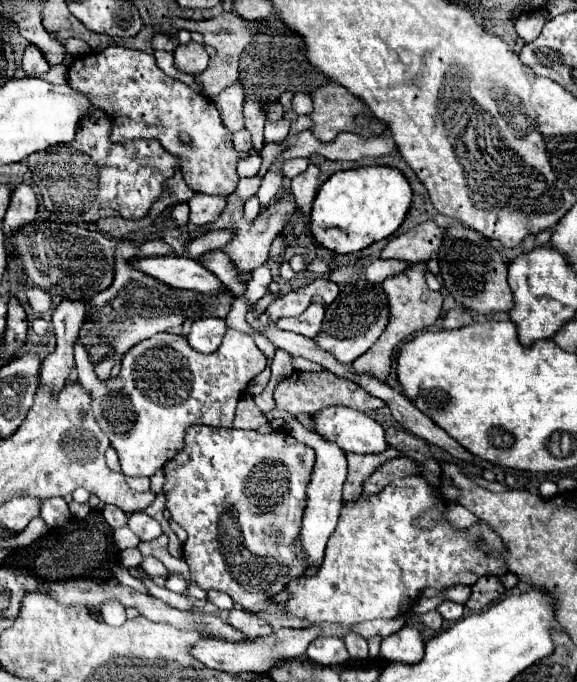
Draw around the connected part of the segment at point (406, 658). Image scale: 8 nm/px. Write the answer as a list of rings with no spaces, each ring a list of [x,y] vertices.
[[[406,624],[400,632],[382,640],[380,656],[388,662],[406,662],[416,664],[424,656],[424,638],[416,626]]]

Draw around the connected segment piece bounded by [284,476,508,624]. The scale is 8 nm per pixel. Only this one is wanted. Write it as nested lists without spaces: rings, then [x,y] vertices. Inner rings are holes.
[[[420,476],[398,478],[370,498],[362,494],[356,502],[344,504],[338,526],[328,540],[326,556],[318,572],[314,576],[300,576],[288,582],[286,590],[290,592],[290,596],[284,602],[286,614],[294,618],[306,618],[312,624],[322,624],[322,622],[360,624],[376,618],[396,618],[396,616],[404,616],[412,608],[412,604],[418,600],[424,588],[446,588],[456,584],[472,586],[480,576],[486,574],[502,576],[508,572],[500,548],[502,546],[500,538],[480,522],[468,530],[458,530],[458,532],[452,530],[446,518],[442,518],[442,522],[432,530],[420,530],[418,526],[414,526],[418,514],[432,506],[434,506],[432,488]],[[472,532],[482,534],[482,538],[488,544],[488,554],[476,548]]]

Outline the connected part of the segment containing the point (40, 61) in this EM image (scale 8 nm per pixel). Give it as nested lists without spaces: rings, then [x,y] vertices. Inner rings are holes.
[[[30,44],[26,50],[24,50],[24,60],[22,60],[22,68],[26,72],[26,76],[42,76],[48,72],[48,62],[46,58],[42,56],[42,52]]]

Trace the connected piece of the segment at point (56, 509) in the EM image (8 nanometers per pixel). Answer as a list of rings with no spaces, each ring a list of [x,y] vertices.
[[[44,498],[44,500],[40,500],[40,518],[50,528],[66,524],[70,518],[68,504],[64,502],[64,498]]]

